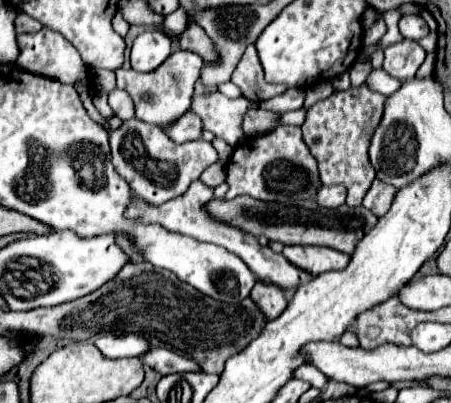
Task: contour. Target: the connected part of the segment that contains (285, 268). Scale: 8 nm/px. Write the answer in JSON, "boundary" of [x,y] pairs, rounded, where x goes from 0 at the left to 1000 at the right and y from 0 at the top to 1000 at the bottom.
{"boundary":[[[430,449],[408,484],[399,484],[390,494],[377,494],[364,509],[350,509],[350,514],[346,509],[328,509],[310,489],[293,484],[293,514],[284,514],[279,533],[284,533],[284,543],[310,543],[310,553],[350,553],[350,558],[368,563],[373,573],[408,578],[417,588],[430,588],[430,593],[443,593],[443,598],[457,598],[457,603],[488,608],[488,613],[514,623],[519,633],[528,633],[532,643],[541,643],[541,653],[554,663],[554,672],[568,687],[599,692],[599,697],[608,697],[612,707],[621,707],[630,717],[652,722],[656,712],[665,712],[665,702],[692,692],[687,677],[665,672],[661,663],[652,663],[647,653],[639,653],[630,643],[630,633],[608,628],[599,613],[581,613],[563,583],[541,578],[541,573],[528,573],[523,563],[514,563],[506,553],[492,553],[492,548],[479,548],[470,533],[461,533],[457,509],[466,499],[470,499],[470,469],[457,464],[448,449]]]}

